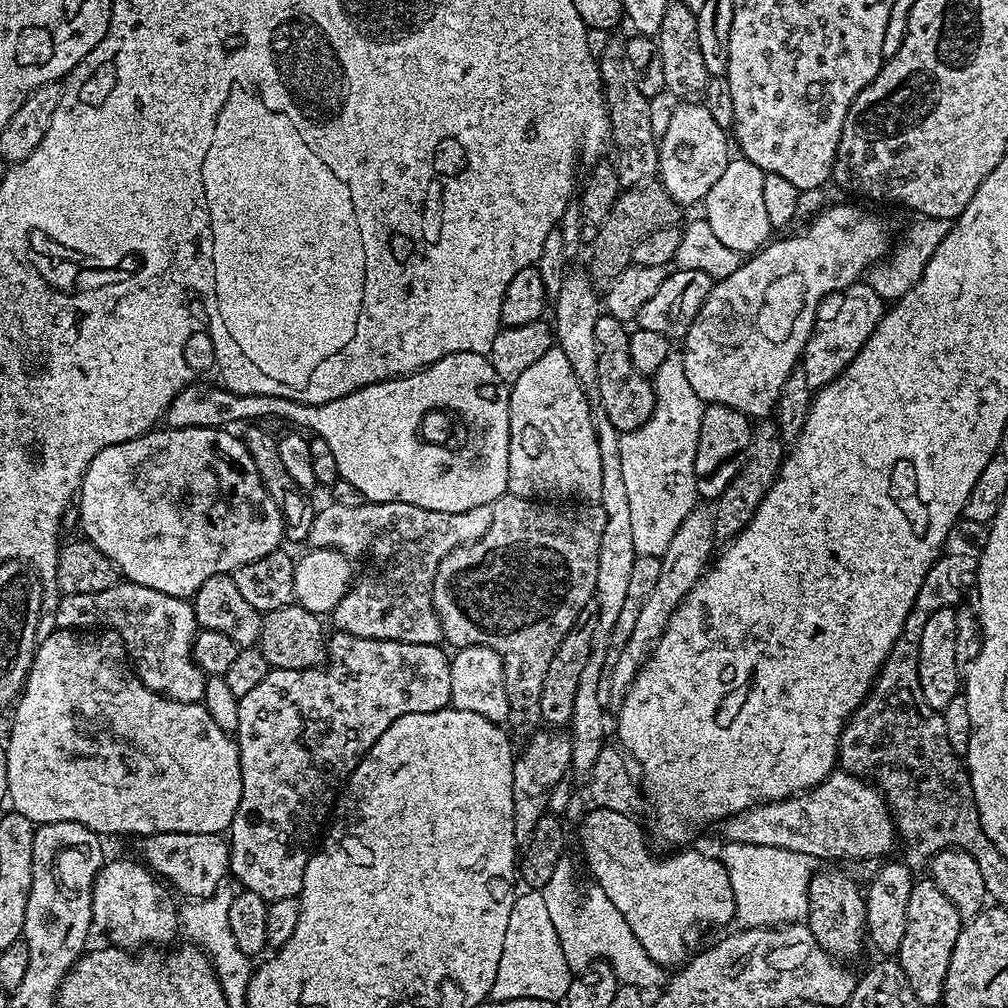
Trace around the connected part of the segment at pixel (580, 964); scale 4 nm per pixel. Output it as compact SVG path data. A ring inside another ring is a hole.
M565 858L558 862L558 866L554 866L550 882L546 882L542 889L550 918L554 921L554 930L558 930L558 942L562 942L562 954L566 954L570 970L575 974L586 970L586 966L596 960L607 960L616 971L620 984L638 986L642 990L649 990L656 983L659 985L665 979L665 969L646 954L642 942L634 938L634 930L626 926L626 918L618 914L614 902L606 898L606 890L602 890L602 886L595 882L588 882L585 888L580 885L576 868L570 860Z

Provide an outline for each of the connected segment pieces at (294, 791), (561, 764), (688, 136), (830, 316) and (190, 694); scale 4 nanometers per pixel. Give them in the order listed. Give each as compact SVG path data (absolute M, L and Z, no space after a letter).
M339 630L333 633L328 636L328 659L323 666L302 670L273 668L250 694L239 697L234 739L240 749L242 798L232 819L228 866L241 889L253 891L266 901L299 896L306 866L321 835L322 825L333 811L338 789L374 742L382 738L384 731L406 714L442 710L452 702L452 662L440 644L360 638Z
M546 730L536 732L528 740L524 749L512 761L512 793L514 794L514 834L517 841L526 842L530 834L534 834L534 826L538 826L538 818L548 812L550 790L558 786L558 782L569 775L572 766L572 737L564 730Z
M680 102L668 116L668 125L662 128L658 136L660 145L659 183L681 206L699 205L710 186L722 178L730 159L728 153L729 133L710 115L710 110L703 102Z
M866 282L851 284L841 292L832 292L816 311L810 338L800 357L799 368L806 370L806 383L814 390L832 384L856 360L858 350L866 346L866 338L874 334L878 322L884 317L886 301Z
M127 582L90 594L61 595L54 617L56 628L84 630L89 627L88 620L97 620L100 623L97 625L120 635L136 677L147 688L178 702L203 701L208 676L192 657L198 625L196 611L185 597L162 594L162 590Z

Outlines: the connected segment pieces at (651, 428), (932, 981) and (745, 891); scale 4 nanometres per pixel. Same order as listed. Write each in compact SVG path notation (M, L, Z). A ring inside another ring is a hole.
M673 355L662 362L654 375L656 405L652 416L632 432L620 438L622 478L630 501L630 530L634 534L637 556L663 556L666 546L678 534L682 518L697 507L694 454L698 450L698 434L702 430L702 414L706 404L694 394L694 386L686 379L683 355Z
M931 878L917 879L910 890L906 935L902 937L898 963L906 974L906 982L910 982L910 990L914 990L918 1002L925 1006L939 1005L944 999L946 970L950 970L950 954L954 954L954 942L958 942L961 927L962 921L958 910L954 910L954 902L938 890Z
M729 843L718 852L718 858L730 874L730 886L736 899L737 925L745 928L775 928L781 924L799 924L808 914L808 887L814 875L814 860L795 850L780 849L778 846Z

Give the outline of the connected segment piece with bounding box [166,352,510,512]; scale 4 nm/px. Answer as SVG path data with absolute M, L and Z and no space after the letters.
M473 352L450 354L409 376L380 380L377 384L368 384L365 388L325 404L299 404L290 398L262 394L240 396L216 384L193 382L182 389L168 407L167 427L220 430L225 426L236 426L232 424L239 420L260 422L263 416L274 415L276 408L288 408L288 416L296 423L293 425L297 429L307 430L312 436L320 436L322 442L330 445L334 462L338 462L340 479L352 483L363 494L365 501L373 504L406 502L422 506L422 510L461 512L474 510L474 506L493 505L499 496L508 492L510 388L498 376L487 355L479 356Z

